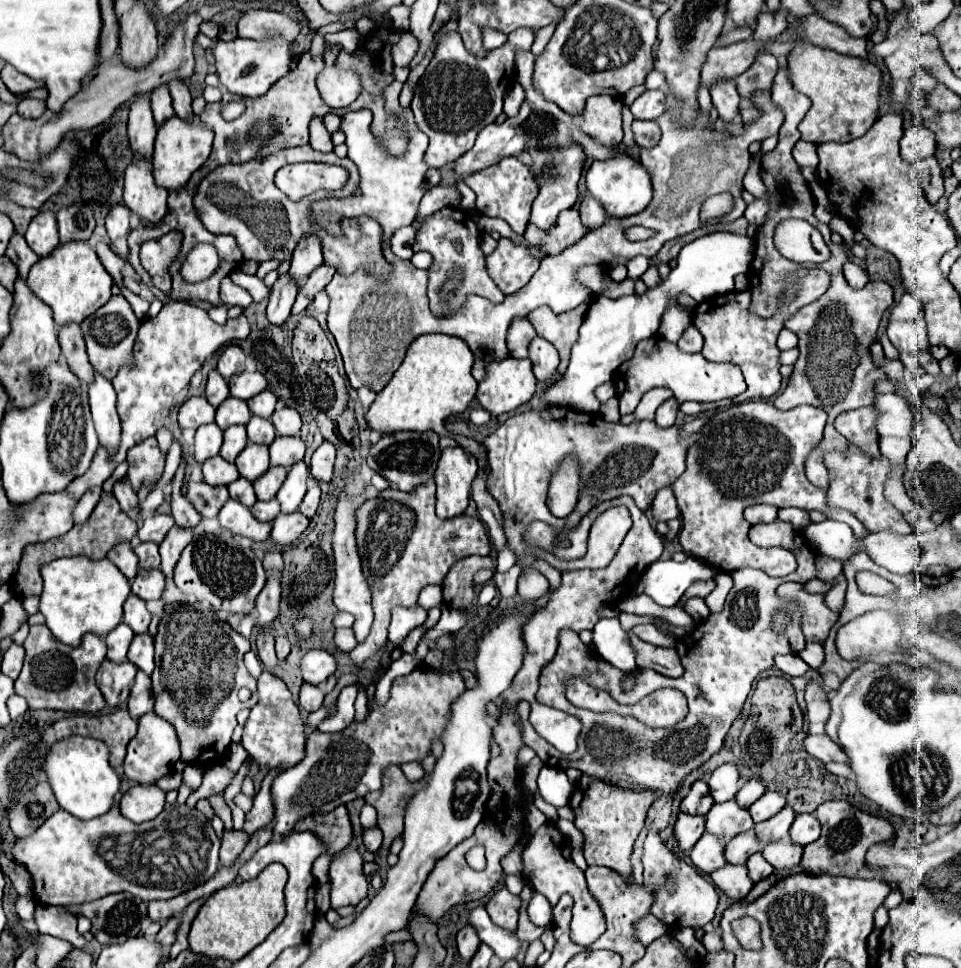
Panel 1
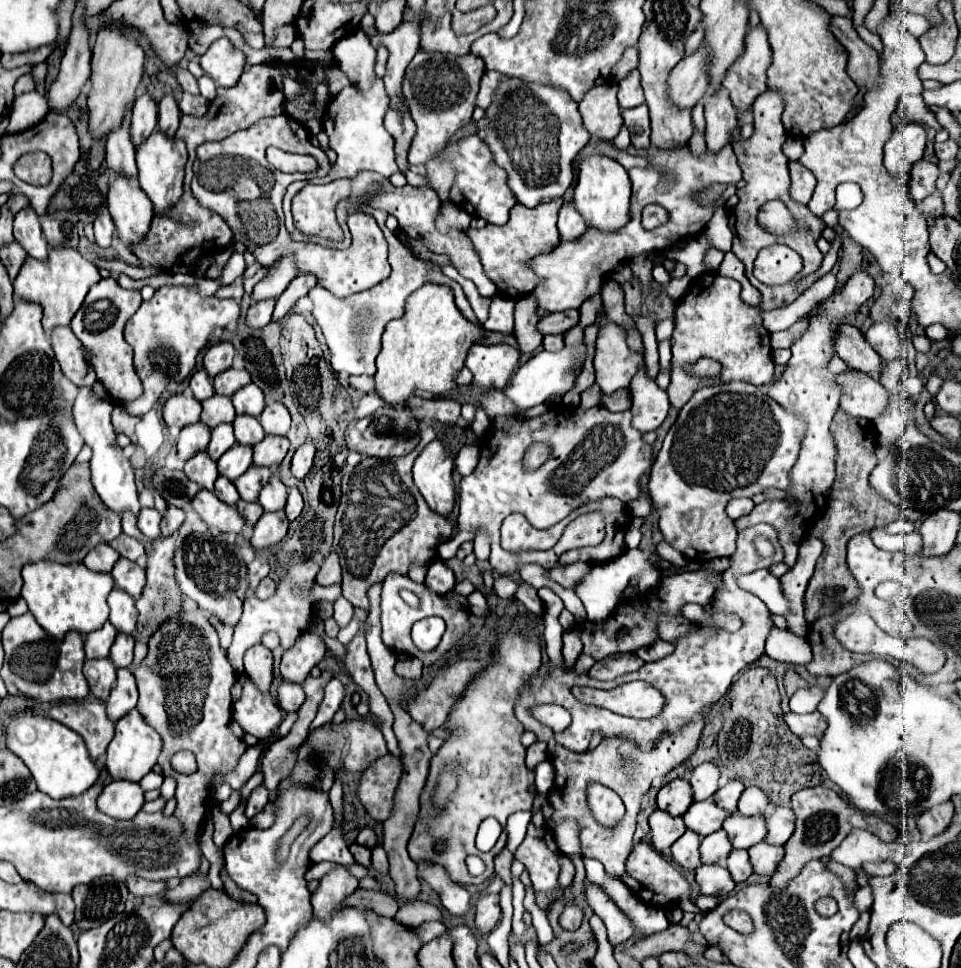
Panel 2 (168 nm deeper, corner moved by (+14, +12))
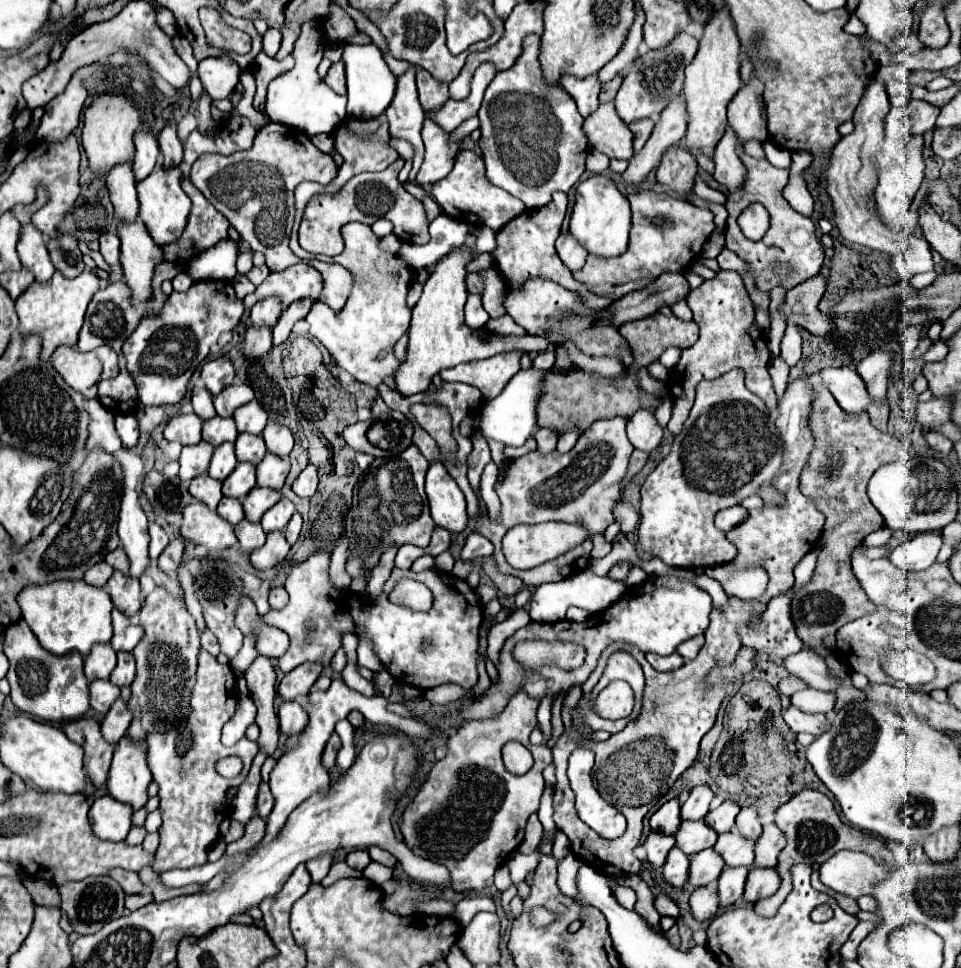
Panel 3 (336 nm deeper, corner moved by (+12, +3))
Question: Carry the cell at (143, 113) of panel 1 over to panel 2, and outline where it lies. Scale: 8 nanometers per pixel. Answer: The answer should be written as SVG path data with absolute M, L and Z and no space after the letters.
M124 121L116 131L108 135L106 143L106 165L110 171L122 175L136 177L136 163L134 163L134 145L130 141L130 123Z

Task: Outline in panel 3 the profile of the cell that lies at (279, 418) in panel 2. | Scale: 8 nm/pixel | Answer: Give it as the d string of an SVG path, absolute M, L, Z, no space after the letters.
M268 424L262 432L262 438L266 440L268 452L282 456L282 458L286 458L294 446L294 438L292 438L290 428L282 426L282 424Z

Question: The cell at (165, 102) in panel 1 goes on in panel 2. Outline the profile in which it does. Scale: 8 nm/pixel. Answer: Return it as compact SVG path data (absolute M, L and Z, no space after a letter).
M138 95L134 109L132 109L132 123L130 123L130 137L134 141L134 147L140 147L150 133L156 129L156 115L158 115L158 107L152 101L150 95Z

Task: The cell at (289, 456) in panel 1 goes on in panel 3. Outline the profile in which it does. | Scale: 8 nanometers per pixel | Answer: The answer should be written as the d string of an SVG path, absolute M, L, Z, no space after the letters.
M266 452L264 460L258 464L258 470L256 470L258 486L280 490L286 476L288 476L288 470L290 470L290 462L286 458L280 458L280 456Z

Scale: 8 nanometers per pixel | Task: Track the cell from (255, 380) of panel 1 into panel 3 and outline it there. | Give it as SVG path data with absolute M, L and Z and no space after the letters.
M230 384L228 388L224 388L216 398L214 398L214 406L218 416L232 416L234 410L242 404L248 404L254 398L254 392L250 386L246 384Z

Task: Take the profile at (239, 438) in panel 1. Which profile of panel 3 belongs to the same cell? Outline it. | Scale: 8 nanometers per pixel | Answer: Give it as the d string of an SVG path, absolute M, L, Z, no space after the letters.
M224 442L214 450L212 462L210 462L210 470L208 474L216 480L224 480L234 468L236 468L238 460L234 456L234 444L232 442Z

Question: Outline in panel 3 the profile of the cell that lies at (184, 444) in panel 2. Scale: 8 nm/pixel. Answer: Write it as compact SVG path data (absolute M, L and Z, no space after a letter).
M204 440L194 446L184 446L182 454L180 454L180 474L178 476L184 482L188 482L188 480L204 474L208 470L212 452L214 452L214 446Z

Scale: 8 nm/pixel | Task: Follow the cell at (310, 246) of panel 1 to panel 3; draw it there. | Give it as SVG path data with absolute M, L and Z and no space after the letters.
M268 296L264 300L258 300L256 306L252 306L250 318L254 324L266 324L266 326L274 326L278 322L282 314L282 306L280 306L280 298L278 296Z

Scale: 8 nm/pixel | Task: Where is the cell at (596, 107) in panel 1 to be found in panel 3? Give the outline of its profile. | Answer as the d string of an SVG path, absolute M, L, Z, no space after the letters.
M614 102L600 104L598 110L584 120L582 132L588 138L588 146L608 158L632 158L632 132L616 114Z

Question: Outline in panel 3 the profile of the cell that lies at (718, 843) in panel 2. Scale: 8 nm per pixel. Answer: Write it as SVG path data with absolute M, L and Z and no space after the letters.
M706 848L690 858L690 880L688 880L688 890L694 890L698 886L706 886L714 880L718 880L720 872L724 868L722 856L714 848Z

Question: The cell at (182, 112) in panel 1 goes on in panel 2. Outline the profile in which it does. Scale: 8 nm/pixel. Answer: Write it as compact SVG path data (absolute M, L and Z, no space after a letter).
M164 97L158 105L158 127L166 137L174 137L180 123L180 109L174 97Z

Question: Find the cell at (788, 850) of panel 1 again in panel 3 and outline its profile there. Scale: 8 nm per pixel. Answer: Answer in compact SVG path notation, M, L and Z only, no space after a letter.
M748 866L748 880L744 890L746 902L756 902L760 898L772 896L780 888L780 876L776 868L756 868Z

